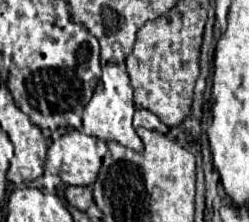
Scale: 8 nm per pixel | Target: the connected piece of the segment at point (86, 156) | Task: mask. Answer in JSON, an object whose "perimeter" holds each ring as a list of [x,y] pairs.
{"perimeter":[[[79,130],[63,134],[59,140],[63,150],[61,180],[71,186],[91,186],[97,180],[101,160],[107,154],[107,144]]]}

